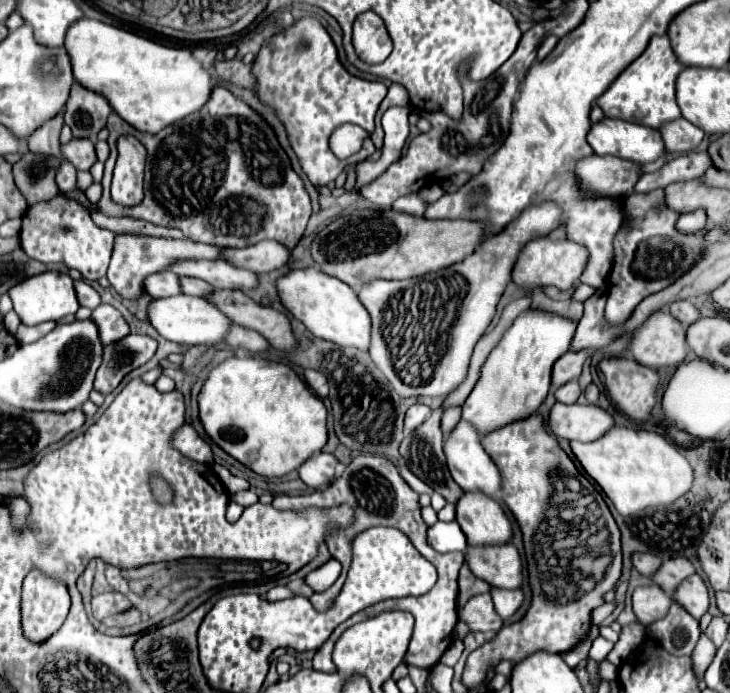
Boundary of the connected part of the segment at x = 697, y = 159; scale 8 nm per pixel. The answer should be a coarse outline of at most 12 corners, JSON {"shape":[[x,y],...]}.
{"shape":[[706,151],[668,161],[644,173],[634,189],[648,193],[672,181],[702,177],[712,165]]}

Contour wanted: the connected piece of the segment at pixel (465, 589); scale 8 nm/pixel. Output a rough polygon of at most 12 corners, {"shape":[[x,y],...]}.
{"shape":[[468,565],[460,569],[458,607],[490,585],[472,575]]}

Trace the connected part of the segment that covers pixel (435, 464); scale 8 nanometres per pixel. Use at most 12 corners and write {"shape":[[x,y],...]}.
{"shape":[[442,409],[412,433],[400,455],[410,471],[456,503],[462,489],[442,451]]}

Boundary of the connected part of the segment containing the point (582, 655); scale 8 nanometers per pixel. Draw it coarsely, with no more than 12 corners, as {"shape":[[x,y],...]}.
{"shape":[[592,625],[590,635],[562,655],[572,669],[588,657],[590,643],[598,637],[598,627]]}

